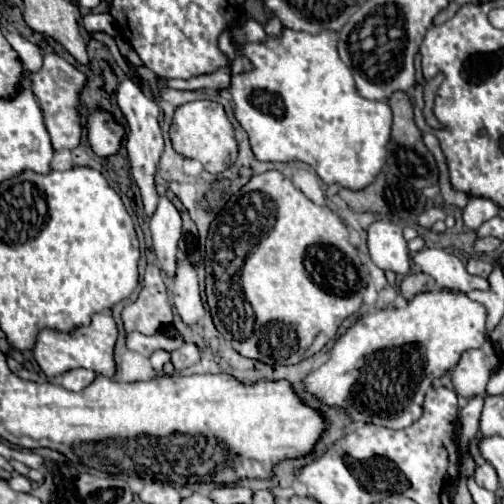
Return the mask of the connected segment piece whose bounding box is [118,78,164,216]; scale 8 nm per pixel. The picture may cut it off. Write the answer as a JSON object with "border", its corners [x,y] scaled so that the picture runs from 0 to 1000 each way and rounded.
{"border":[[[246,159],[234,171],[234,210],[242,214],[250,242],[254,242],[254,270],[250,270],[250,294],[254,294],[254,310],[258,310],[260,345],[266,361],[278,369],[282,381],[282,397],[286,397],[286,417],[294,429],[306,425],[306,413],[313,409],[313,381],[310,381],[310,361],[306,361],[306,345],[310,345],[310,329],[317,321],[317,310],[325,302],[325,278],[321,278],[321,258],[317,246],[310,246],[310,202],[294,190],[286,190],[286,183],[278,179],[274,167],[266,167],[262,159]]]}

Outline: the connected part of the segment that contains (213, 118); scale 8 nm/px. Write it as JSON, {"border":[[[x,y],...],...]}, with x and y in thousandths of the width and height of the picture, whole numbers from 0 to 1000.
{"border":[[[389,198],[349,214],[341,246],[337,246],[337,274],[345,298],[365,313],[385,313],[405,325],[405,337],[417,345],[437,345],[468,321],[472,286],[464,278],[464,254],[444,222],[444,210],[421,198]]]}

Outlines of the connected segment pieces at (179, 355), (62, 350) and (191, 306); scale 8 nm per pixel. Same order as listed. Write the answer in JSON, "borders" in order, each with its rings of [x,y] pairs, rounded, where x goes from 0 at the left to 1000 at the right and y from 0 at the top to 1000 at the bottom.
{"borders":[[[[365,683],[361,690],[341,698],[341,722],[349,734],[373,730],[397,714],[397,690],[385,683]]],[[[198,619],[198,623],[183,627],[179,647],[159,647],[147,659],[135,659],[135,663],[111,659],[111,655],[83,655],[75,663],[75,675],[71,675],[71,687],[67,687],[67,710],[95,750],[119,746],[119,742],[147,734],[147,730],[187,734],[202,746],[222,750],[226,738],[230,738],[230,722],[226,722],[230,675],[234,675],[234,647],[230,647],[222,623]]],[[[353,512],[353,532],[341,556],[341,599],[373,647],[389,643],[405,623],[389,536],[373,516]]]]}

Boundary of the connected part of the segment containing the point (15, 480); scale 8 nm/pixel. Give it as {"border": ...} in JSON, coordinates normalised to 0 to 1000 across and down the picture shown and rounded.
{"border":[[[28,940],[28,944],[16,952],[16,960],[20,960],[28,972],[36,972],[36,976],[60,976],[60,972],[63,972],[63,956],[60,956],[52,944],[40,944],[40,940]]]}

